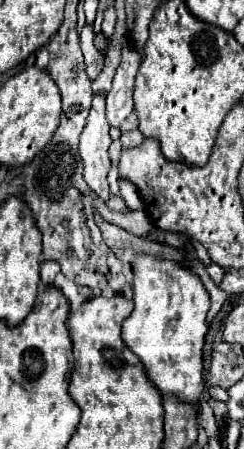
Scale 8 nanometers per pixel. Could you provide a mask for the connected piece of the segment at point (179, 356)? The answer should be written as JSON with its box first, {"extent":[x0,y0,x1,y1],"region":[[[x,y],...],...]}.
{"extent":[122,255,210,405],"region":[[[150,255],[136,257],[134,263],[134,311],[122,323],[122,339],[124,343],[142,359],[144,369],[152,385],[166,397],[182,399],[184,403],[198,405],[204,397],[204,361],[202,361],[202,347],[204,337],[208,331],[206,313],[210,309],[210,297],[196,275],[188,269],[176,265],[174,261],[158,261]]]}

